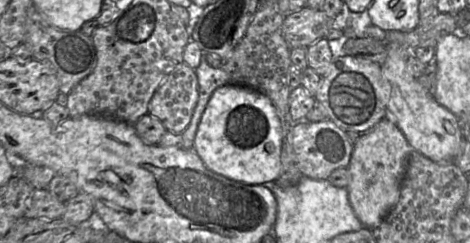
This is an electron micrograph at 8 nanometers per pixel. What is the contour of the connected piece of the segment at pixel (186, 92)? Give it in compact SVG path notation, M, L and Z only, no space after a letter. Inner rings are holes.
M182 62L153 94L148 114L160 120L168 131L181 134L191 121L198 95L196 71Z

